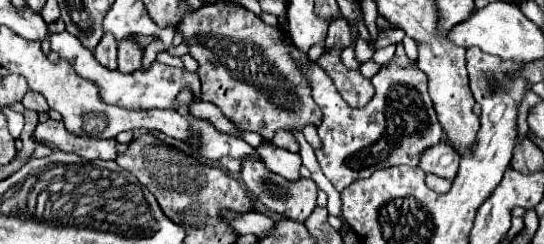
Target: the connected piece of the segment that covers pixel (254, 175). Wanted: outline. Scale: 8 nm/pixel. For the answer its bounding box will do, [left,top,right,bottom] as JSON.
[242,158,318,222]

